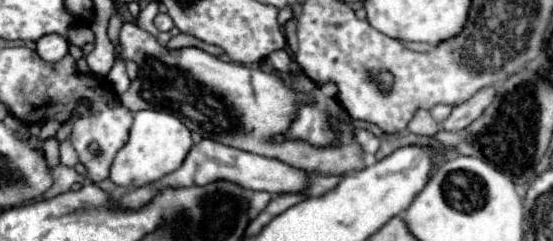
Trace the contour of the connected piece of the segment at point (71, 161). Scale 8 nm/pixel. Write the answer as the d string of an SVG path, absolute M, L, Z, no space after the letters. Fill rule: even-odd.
M71 139L61 141L61 163L67 167L75 167L79 163L79 157L77 157L77 151L73 149Z

